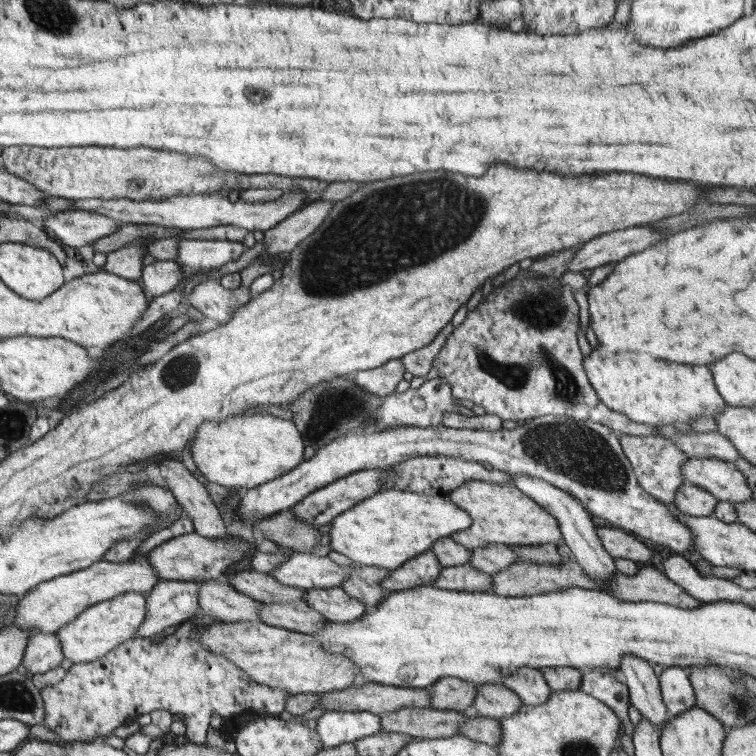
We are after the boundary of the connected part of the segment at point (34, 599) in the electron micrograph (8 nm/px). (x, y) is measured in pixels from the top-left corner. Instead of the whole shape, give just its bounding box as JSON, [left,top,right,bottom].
[15,556,159,634]

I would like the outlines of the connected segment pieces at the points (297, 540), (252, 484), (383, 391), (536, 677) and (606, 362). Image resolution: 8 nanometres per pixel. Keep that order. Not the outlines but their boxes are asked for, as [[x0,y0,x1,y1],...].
[[253,510,319,554],[189,414,305,492],[353,360,405,398],[499,668,553,706],[583,344,727,426]]

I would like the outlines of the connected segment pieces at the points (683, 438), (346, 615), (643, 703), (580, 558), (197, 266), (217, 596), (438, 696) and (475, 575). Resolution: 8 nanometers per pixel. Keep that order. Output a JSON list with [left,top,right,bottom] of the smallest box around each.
[[667,432,741,464],[303,588,369,622],[621,654,671,730],[511,476,617,596],[175,240,243,280],[197,578,261,622],[425,678,477,712],[433,566,493,594]]

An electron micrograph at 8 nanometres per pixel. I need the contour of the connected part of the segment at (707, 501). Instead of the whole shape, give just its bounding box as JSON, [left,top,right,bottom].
[671,484,717,518]

